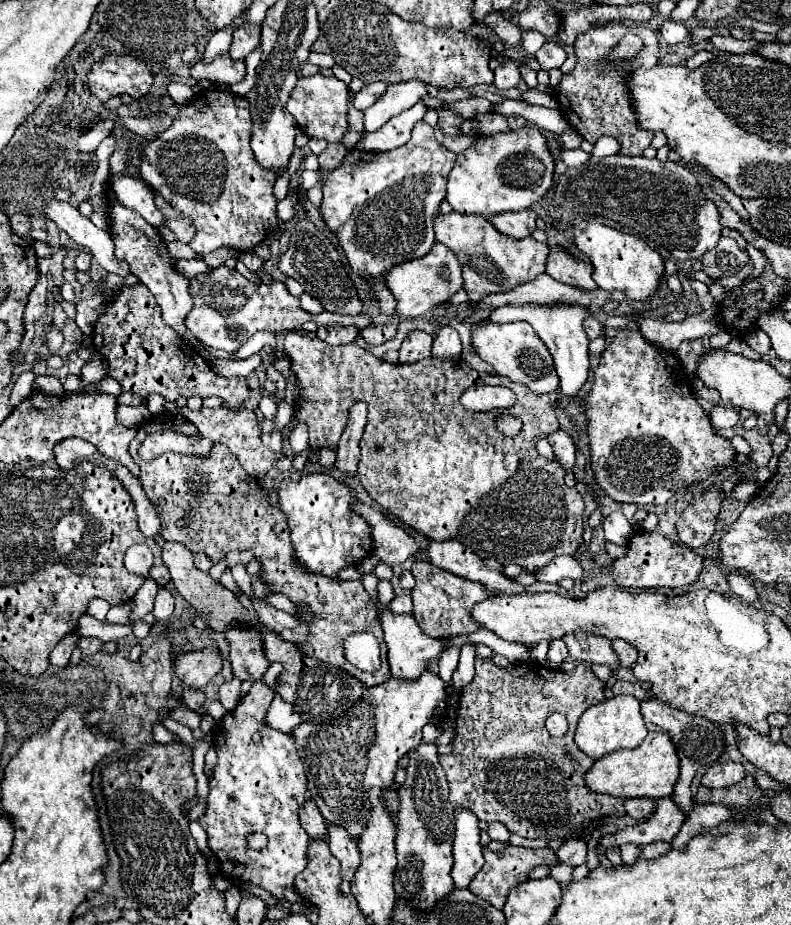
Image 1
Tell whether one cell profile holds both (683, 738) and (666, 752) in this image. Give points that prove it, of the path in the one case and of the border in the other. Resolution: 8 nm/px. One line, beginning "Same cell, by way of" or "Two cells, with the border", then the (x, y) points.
Two cells, with the border (659, 730), (664, 730), (670, 735), (674, 745), (677, 747), (676, 751), (680, 758), (680, 776), (671, 796)

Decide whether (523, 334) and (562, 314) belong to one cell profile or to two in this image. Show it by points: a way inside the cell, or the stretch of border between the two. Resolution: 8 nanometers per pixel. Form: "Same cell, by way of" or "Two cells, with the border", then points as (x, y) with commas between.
Two cells, with the border (488, 322), (506, 324), (525, 321), (530, 323), (538, 337), (540, 337), (548, 351), (552, 354), (554, 367), (559, 379), (559, 391)

